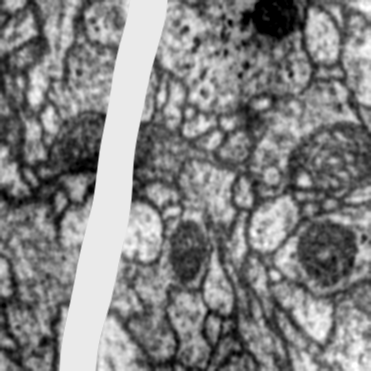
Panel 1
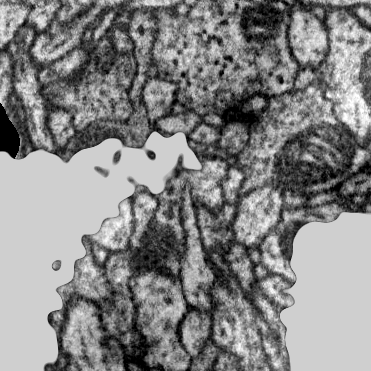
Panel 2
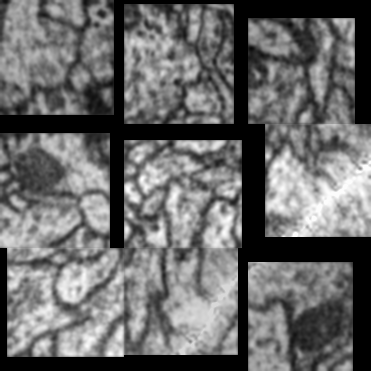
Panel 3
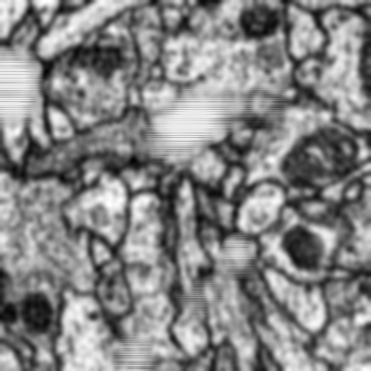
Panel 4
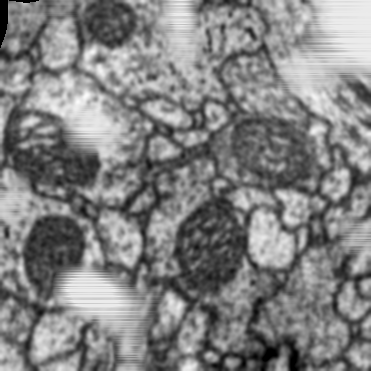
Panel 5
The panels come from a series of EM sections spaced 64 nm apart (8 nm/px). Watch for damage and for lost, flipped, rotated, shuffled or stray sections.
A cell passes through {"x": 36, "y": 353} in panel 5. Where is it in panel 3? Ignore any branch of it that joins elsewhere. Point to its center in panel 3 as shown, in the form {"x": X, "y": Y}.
{"x": 79, "y": 278}

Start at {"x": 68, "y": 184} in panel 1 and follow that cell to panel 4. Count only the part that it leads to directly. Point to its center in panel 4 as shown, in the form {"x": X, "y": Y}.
{"x": 91, "y": 169}

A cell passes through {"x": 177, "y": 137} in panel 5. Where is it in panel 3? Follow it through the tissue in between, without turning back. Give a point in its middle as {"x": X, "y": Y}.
{"x": 139, "y": 153}

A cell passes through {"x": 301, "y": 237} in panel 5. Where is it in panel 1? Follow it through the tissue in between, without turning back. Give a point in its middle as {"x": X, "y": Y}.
{"x": 60, "y": 202}

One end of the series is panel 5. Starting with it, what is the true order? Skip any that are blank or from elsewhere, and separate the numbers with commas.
5, 1, 2, 4, 3

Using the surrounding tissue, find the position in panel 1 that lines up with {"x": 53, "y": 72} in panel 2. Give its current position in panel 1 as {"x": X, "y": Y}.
{"x": 31, "y": 53}

